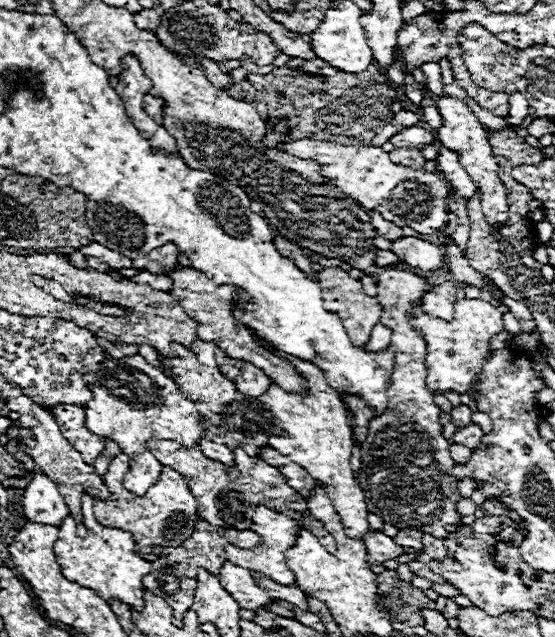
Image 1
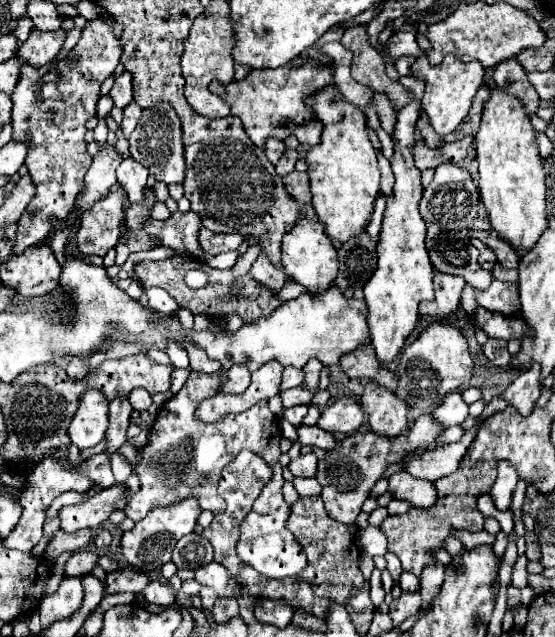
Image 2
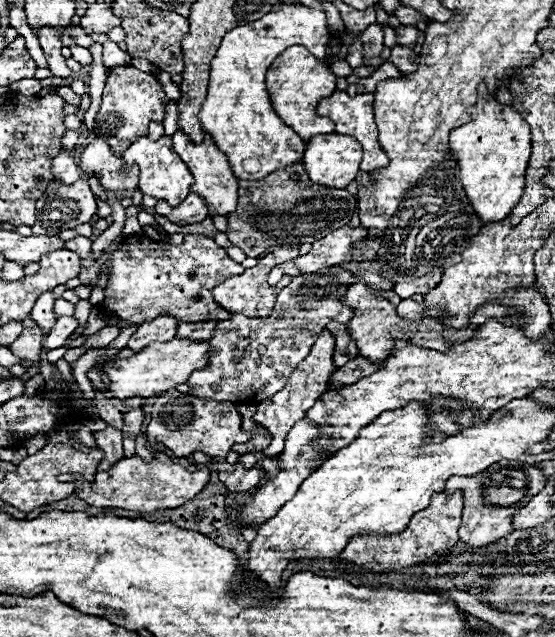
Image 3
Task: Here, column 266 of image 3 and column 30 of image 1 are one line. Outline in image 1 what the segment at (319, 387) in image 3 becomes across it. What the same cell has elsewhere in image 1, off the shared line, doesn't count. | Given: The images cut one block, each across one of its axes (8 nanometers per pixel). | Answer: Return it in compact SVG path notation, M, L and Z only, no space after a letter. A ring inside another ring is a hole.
M24 395L11 399L7 403L7 407L12 412L18 412L18 426L32 430L34 440L36 440L34 448L30 448L26 444L20 444L20 450L28 452L28 456L32 456L34 464L40 466L42 472L48 472L48 476L52 480L56 480L56 486L58 486L60 494L64 496L64 502L66 502L72 518L80 524L82 522L82 512L80 512L80 498L82 498L82 494L88 492L88 494L98 496L98 498L108 498L110 492L108 492L106 484L96 474L96 470L84 462L84 458L80 456L80 452L74 450L72 444L68 444L68 440L58 430L58 424L56 424L56 420L54 420L54 416L50 414L48 408L36 404Z

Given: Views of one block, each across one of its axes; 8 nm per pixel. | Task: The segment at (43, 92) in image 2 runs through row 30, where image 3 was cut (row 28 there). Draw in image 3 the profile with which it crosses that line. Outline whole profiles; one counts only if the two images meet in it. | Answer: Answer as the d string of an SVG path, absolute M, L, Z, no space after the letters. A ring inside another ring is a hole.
M96 2L96 4L90 4L90 8L86 10L86 14L80 18L80 26L88 34L108 32L108 30L120 26L120 18L112 14L112 8L108 4Z

